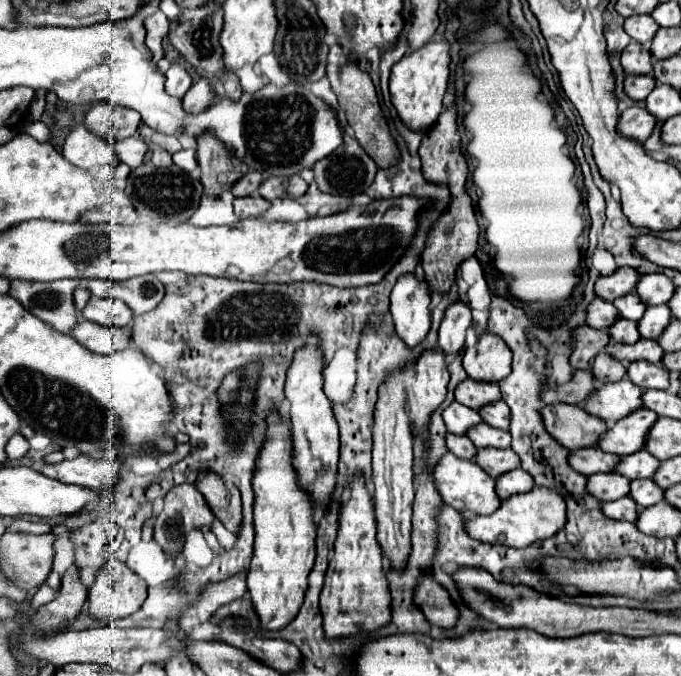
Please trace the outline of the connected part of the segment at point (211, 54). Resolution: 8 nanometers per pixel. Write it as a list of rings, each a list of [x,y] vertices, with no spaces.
[[[211,3],[201,9],[185,9],[183,15],[179,17],[177,29],[169,31],[169,41],[185,57],[185,61],[197,69],[201,77],[207,77],[213,83],[217,97],[239,99],[241,97],[239,77],[233,71],[225,69],[223,65],[223,47],[219,43],[221,27],[223,27],[223,9],[219,3]]]

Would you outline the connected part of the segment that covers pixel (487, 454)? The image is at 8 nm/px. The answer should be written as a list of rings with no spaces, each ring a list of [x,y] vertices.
[[[481,449],[475,457],[475,463],[489,473],[493,479],[513,471],[519,465],[519,459],[513,449]]]

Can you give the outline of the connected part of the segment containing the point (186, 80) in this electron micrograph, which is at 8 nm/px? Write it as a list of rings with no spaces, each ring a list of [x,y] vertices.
[[[173,63],[167,69],[165,77],[167,77],[167,87],[165,89],[171,95],[177,95],[177,97],[183,97],[189,91],[189,87],[193,85],[193,77],[189,75],[189,71],[181,63]]]

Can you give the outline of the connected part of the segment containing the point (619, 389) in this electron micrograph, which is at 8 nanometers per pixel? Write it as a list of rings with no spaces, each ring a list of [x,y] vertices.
[[[621,379],[617,383],[601,385],[585,405],[585,411],[605,419],[609,425],[617,423],[619,419],[631,415],[633,411],[645,407],[643,405],[643,391],[631,383],[629,379]]]

